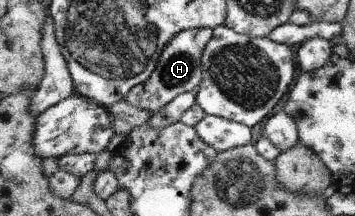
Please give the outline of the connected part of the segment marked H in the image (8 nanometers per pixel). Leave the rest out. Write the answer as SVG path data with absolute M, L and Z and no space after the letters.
M209 28L186 29L173 35L159 54L157 64L151 75L143 83L131 87L123 100L133 107L139 107L139 109L153 114L169 103L173 97L177 97L179 93L194 92L201 79L200 57L211 36L212 29Z

